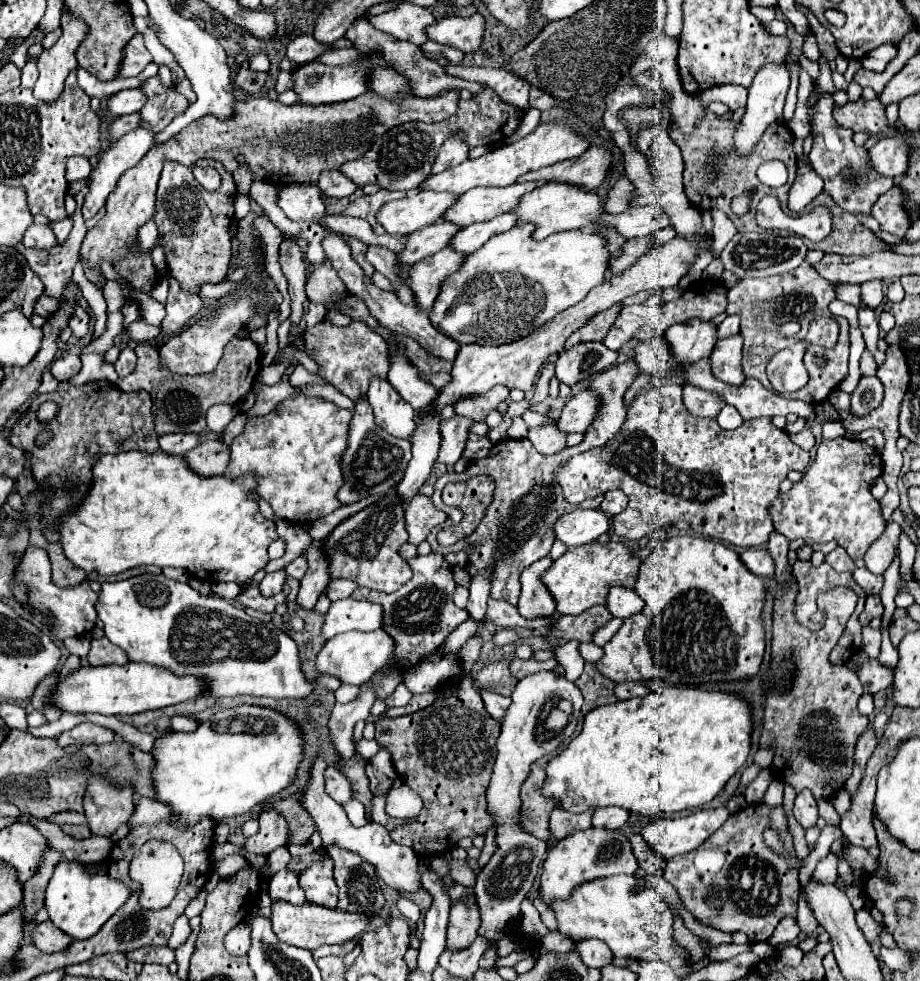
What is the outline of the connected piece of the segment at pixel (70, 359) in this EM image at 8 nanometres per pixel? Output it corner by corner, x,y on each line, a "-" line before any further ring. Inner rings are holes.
64,354
64,356
60,356
60,358
54,360
50,372
52,372
52,376
54,376
56,380
66,382
70,376
78,374
80,366
82,366
82,364
80,364
80,356
78,356
78,354

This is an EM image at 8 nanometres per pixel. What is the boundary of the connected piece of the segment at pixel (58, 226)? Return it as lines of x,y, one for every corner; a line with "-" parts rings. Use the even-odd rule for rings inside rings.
64,218
60,222
52,222
52,230
54,230
58,242
64,244
66,238
68,238
68,234
70,234
70,230
72,230
72,220
70,218

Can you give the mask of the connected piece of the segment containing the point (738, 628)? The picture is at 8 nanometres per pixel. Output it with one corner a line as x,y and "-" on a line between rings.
688,534
666,538
642,562
634,590
646,606
644,612
624,620
622,628
604,646
604,658
598,660
596,668
606,678
614,682
664,678
714,682
750,678
760,670
764,656
764,628
760,620
766,602
764,580
752,574
740,556
722,542

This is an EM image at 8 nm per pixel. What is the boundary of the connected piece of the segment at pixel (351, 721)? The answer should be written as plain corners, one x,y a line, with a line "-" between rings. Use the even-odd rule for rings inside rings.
370,684
360,686
360,696
354,702
348,704
336,704
330,720
328,720
328,730
332,738
332,748
340,756
342,764
354,756
354,744
352,744
352,730
358,720
364,720
370,716
370,708
376,700
374,692
370,690

